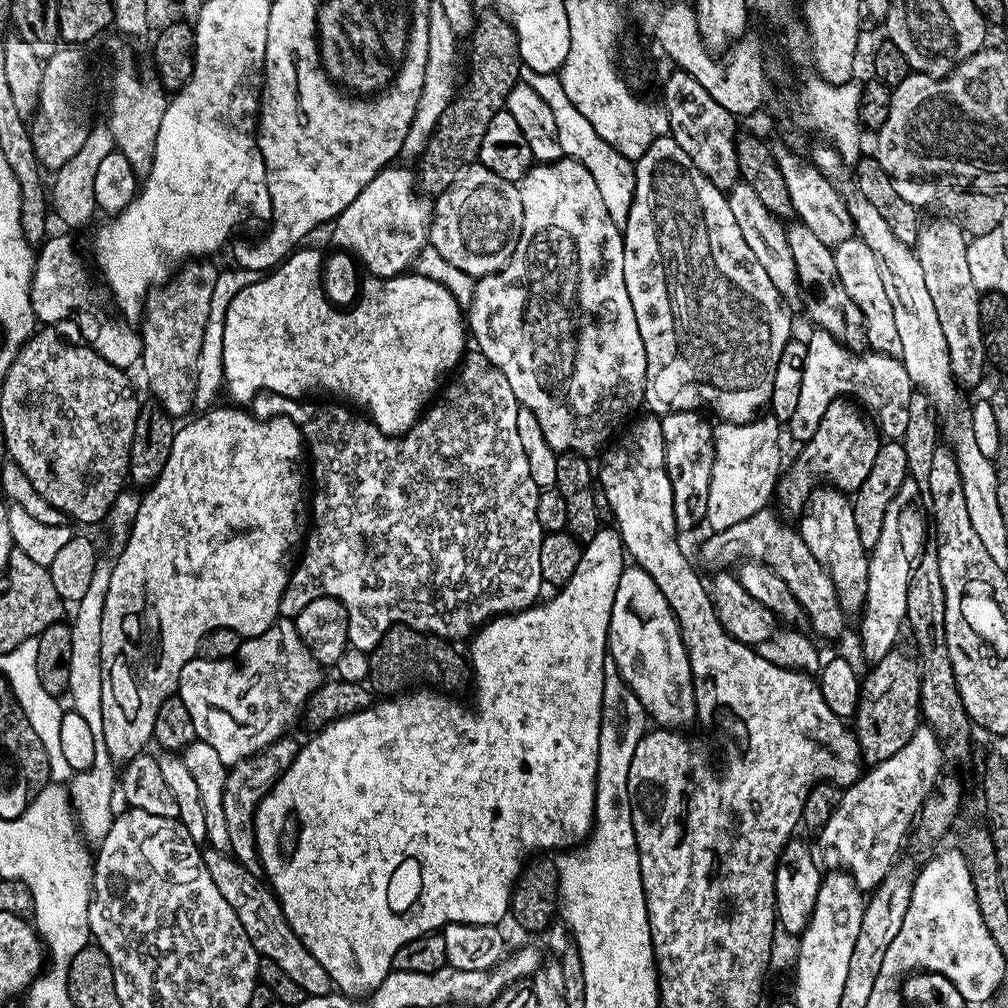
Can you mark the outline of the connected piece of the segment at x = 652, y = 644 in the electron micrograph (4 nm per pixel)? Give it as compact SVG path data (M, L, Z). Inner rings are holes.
M639 566L625 567L622 578L618 578L618 590L614 594L614 610L610 614L608 627L607 655L618 666L626 686L630 686L638 702L642 702L645 713L651 719L653 716L659 727L680 730L685 727L683 724L697 719L692 667L680 627L672 616L672 607L666 602L662 590L658 590L654 578L650 578L650 574Z

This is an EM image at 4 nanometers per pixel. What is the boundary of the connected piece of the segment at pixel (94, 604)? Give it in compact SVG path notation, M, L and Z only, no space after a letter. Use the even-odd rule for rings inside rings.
M100 574L93 575L90 582L90 590L86 590L86 598L82 598L80 603L75 605L76 617L70 620L72 625L72 645L70 646L70 682L68 683L67 695L72 696L71 711L82 714L82 719L86 721L88 729L94 733L94 762L86 770L75 773L68 782L69 797L73 806L79 830L87 843L98 846L105 840L106 834L110 832L116 814L112 812L112 802L114 794L118 788L118 770L112 759L112 755L106 747L106 738L102 734L102 670L100 669L100 647L102 646L102 610L104 609L104 599L108 589L107 579Z

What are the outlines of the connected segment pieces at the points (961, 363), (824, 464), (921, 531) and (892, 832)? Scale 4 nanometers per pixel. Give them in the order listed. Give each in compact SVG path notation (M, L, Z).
M953 218L932 220L920 229L915 244L918 263L922 265L922 275L926 290L934 301L938 313L938 323L946 337L946 350L950 354L950 370L957 385L976 384L984 376L986 357L982 342L982 326L978 318L978 306L982 293L975 288L970 278L969 259L966 258L969 237Z
M834 399L826 406L814 437L801 445L802 450L790 468L787 467L777 480L774 494L777 502L779 500L781 504L781 511L788 516L798 516L804 511L810 492L820 483L830 485L846 494L855 493L870 474L881 443L879 433L853 399Z
M909 476L890 502L885 521L882 522L881 537L870 549L866 598L859 617L860 644L864 647L864 656L868 662L884 658L888 651L897 647L900 628L902 632L906 624L906 594L908 583L914 575L912 560L919 561L925 551L928 518L925 511L924 514L922 512L920 496L922 500L922 486Z
M929 726L914 730L902 750L881 764L871 765L857 784L844 788L842 802L838 802L834 814L819 829L819 859L825 865L828 863L829 869L847 870L861 890L875 890L897 863L900 846L911 826L913 829L925 800L937 787L944 764L946 757L936 731Z

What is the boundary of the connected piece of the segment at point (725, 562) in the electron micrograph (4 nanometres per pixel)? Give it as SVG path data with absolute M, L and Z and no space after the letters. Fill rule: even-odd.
M771 507L763 508L758 510L758 514L750 514L750 518L742 522L734 522L734 526L726 530L708 534L700 548L701 560L712 567L712 570L726 570L744 560L760 561L770 566L803 606L815 632L826 638L838 637L846 626L848 616L840 604L833 579L824 565L810 552L799 531L793 525L791 528L779 511L772 511Z

